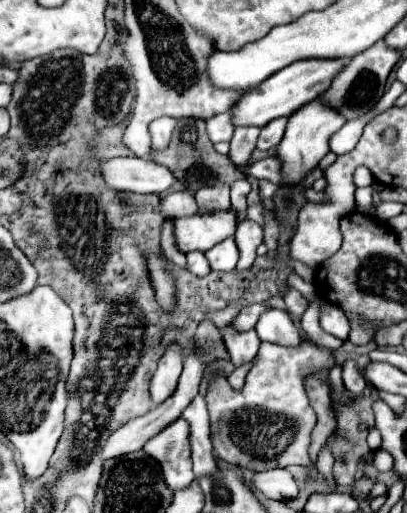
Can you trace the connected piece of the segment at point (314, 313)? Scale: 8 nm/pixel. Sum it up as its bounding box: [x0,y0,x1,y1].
[301,299,343,351]

